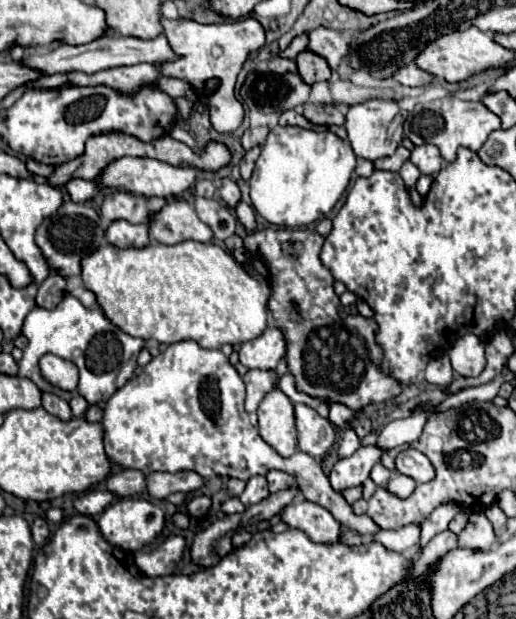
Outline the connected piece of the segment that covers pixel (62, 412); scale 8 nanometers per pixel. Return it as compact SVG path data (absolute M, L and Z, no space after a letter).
M43 394L43 408L49 414L57 416L59 420L71 420L73 418L69 404L63 398L59 398L57 394Z

